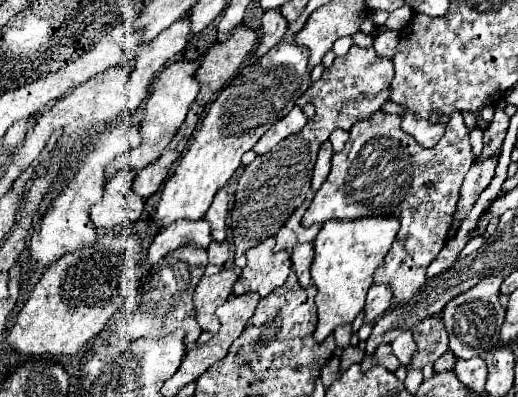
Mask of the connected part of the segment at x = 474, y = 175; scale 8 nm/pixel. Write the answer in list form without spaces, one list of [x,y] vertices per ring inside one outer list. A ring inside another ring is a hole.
[[[491,157],[491,159],[483,161],[483,163],[473,163],[473,167],[469,169],[469,173],[467,173],[467,177],[463,181],[463,187],[461,187],[461,197],[459,197],[457,211],[453,215],[449,237],[455,237],[455,233],[459,229],[459,223],[467,217],[467,213],[473,209],[479,195],[491,183],[491,179],[495,175],[495,167],[497,167],[497,157]]]

